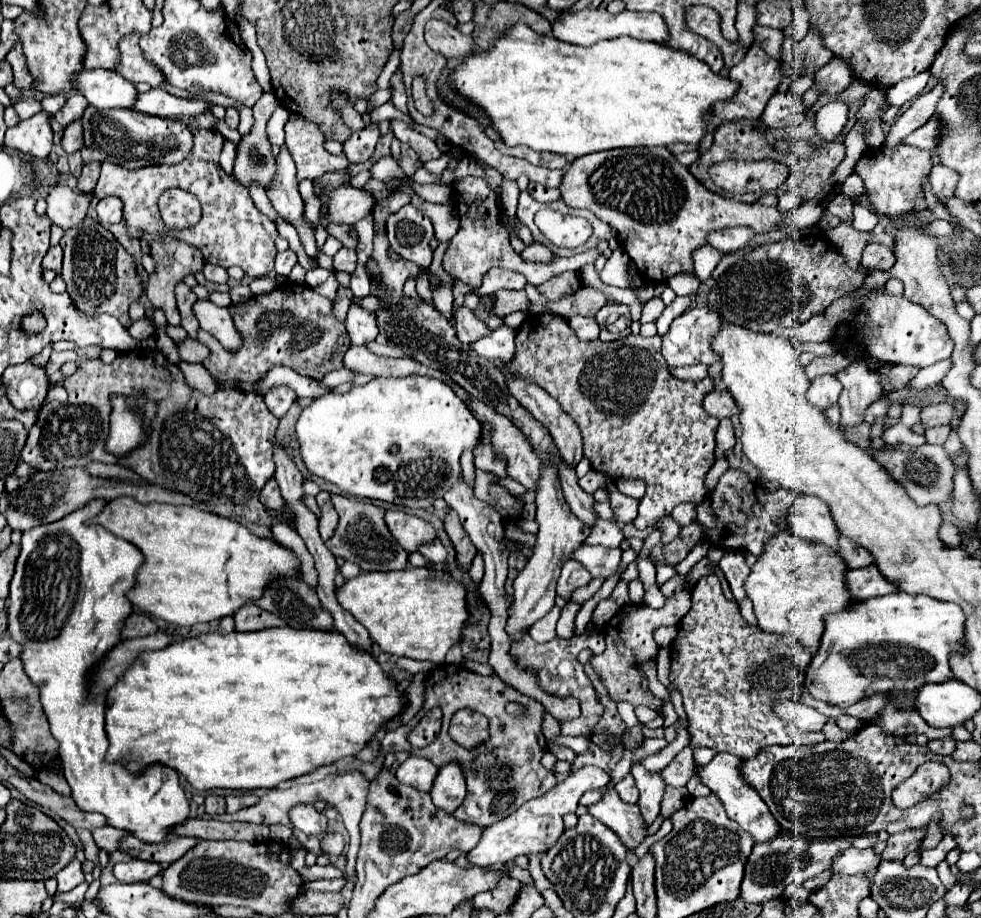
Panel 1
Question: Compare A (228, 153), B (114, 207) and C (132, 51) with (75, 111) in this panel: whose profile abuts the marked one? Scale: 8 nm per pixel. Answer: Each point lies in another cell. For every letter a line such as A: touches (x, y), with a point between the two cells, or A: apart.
A: apart
B: apart
C: apart

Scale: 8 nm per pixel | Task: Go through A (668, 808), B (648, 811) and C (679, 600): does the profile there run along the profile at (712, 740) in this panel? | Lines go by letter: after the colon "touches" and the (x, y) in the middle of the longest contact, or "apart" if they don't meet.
A: touches (676, 786)
B: touches (663, 778)
C: touches (688, 609)

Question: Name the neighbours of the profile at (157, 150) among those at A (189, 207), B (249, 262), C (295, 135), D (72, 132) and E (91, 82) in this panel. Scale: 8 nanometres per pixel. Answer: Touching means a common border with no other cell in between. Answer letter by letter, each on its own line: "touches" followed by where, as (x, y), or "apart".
A: apart
B: touches (154, 164)
C: apart
D: touches (82, 134)
E: touches (109, 108)

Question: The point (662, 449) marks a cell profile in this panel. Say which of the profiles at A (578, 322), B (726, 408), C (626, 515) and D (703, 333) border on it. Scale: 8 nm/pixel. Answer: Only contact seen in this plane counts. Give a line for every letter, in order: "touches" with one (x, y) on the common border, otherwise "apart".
A: touches (576, 333)
B: touches (704, 409)
C: touches (637, 512)
D: touches (662, 353)

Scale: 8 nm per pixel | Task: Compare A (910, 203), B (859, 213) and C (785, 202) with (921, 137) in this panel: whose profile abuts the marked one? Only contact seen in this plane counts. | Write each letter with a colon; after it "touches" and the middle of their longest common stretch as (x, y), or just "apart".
A: touches (917, 146)
B: apart
C: apart

